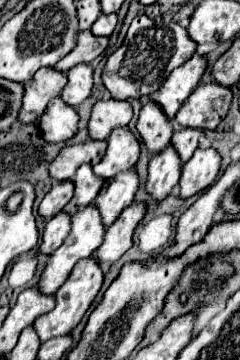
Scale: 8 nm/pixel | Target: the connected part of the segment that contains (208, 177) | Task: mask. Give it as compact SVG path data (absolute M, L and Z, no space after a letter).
M195 150L193 158L183 164L181 178L179 178L179 198L189 198L197 192L203 192L207 186L213 184L213 180L219 174L221 156L217 150Z

